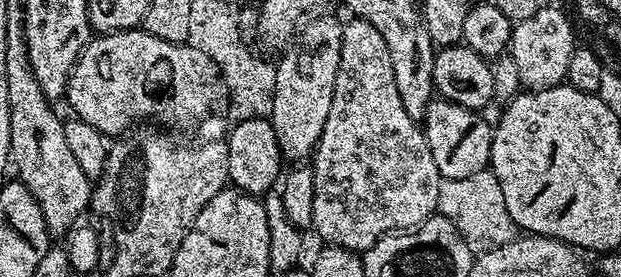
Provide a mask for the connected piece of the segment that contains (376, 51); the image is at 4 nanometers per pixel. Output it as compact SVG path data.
M351 18L349 22L342 28L340 73L336 73L332 109L312 156L316 181L312 221L323 244L364 253L386 235L421 227L424 220L435 214L443 178L436 169L436 161L432 161L425 130L408 117L400 102L396 76L392 74L392 53L388 53L384 37L368 21Z

